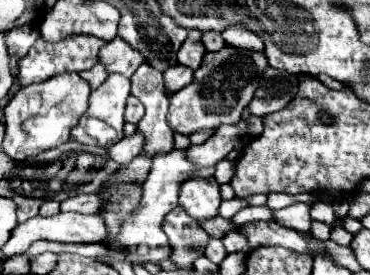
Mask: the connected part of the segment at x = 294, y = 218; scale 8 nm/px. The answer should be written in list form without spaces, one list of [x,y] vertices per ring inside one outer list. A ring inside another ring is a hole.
[[[293,204],[283,210],[275,210],[275,222],[287,228],[297,228],[297,232],[309,232],[309,204]]]

